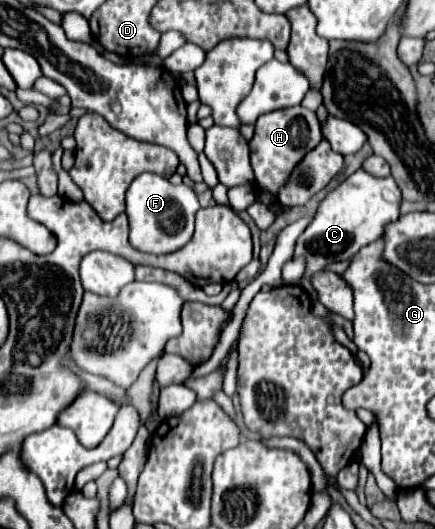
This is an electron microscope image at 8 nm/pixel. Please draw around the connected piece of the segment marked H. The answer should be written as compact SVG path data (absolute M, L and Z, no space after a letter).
M292 106L262 114L256 120L254 138L250 140L250 162L254 168L256 184L276 196L280 184L284 184L286 176L290 176L290 168L294 168L294 164L298 164L298 160L318 144L318 140L322 140L318 118L304 106Z

